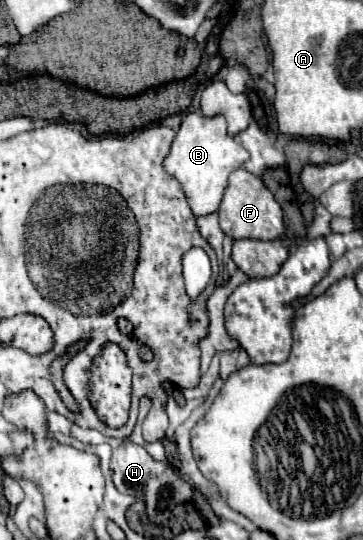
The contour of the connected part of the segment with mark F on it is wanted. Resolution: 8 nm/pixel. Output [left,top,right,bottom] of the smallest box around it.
[218,167,284,241]

